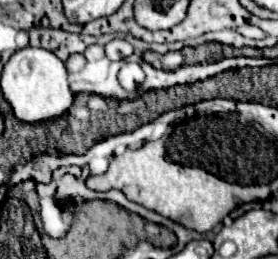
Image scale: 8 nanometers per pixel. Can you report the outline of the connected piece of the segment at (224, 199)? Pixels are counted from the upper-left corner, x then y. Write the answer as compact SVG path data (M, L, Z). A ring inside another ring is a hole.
M166 138L146 141L138 149L126 149L122 155L110 161L110 167L104 175L90 175L86 185L96 191L120 189L130 201L158 211L160 215L200 233L212 231L234 207L236 207L236 185L226 183L212 173L186 167L168 159L165 149Z

